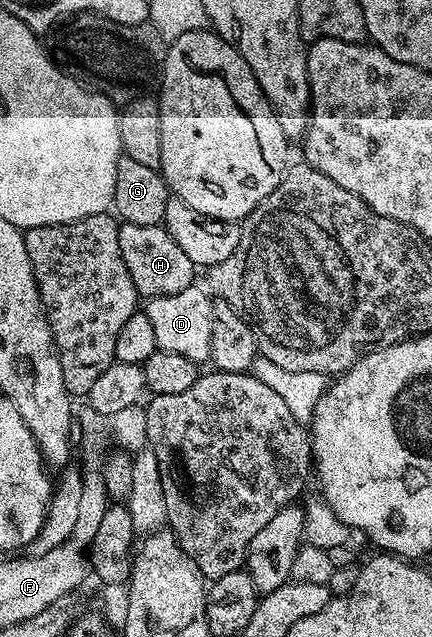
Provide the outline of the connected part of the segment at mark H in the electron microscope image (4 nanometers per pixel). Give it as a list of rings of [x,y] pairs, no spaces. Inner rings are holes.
[[[139,223],[119,224],[119,251],[123,255],[123,263],[127,263],[127,275],[131,275],[131,283],[135,283],[138,298],[179,295],[179,291],[194,284],[195,267],[179,248],[179,243],[171,239],[164,224],[151,227],[139,227]]]

